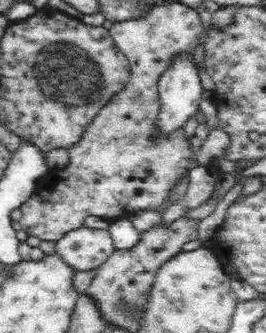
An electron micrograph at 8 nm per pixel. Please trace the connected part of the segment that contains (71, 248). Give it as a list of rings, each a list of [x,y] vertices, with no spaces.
[[[80,226],[55,241],[59,254],[76,272],[95,272],[115,250],[107,230]]]

